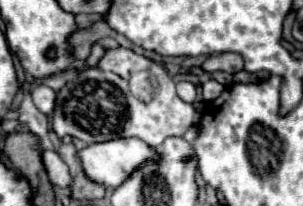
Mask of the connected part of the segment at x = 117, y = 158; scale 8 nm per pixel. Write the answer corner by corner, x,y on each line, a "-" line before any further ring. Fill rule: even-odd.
119,138
79,150
79,160
91,180
117,188
145,162
159,162
161,156
139,138

